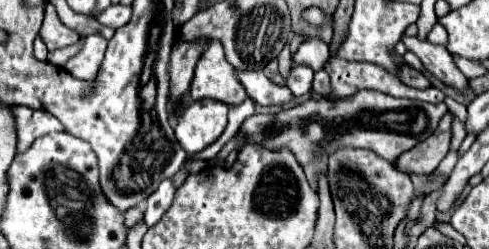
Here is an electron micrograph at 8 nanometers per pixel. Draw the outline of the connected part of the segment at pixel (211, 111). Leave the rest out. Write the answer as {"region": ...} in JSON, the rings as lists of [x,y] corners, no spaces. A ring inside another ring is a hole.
{"region":[[[215,99],[193,101],[183,109],[175,127],[175,137],[187,155],[195,155],[219,139],[227,127],[227,111],[229,107]]]}

